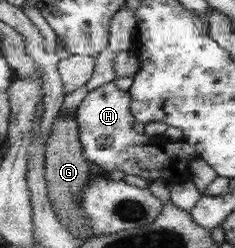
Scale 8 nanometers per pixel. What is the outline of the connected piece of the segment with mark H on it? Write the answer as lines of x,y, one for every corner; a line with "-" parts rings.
113,82
90,91
85,96
76,111
76,119
88,161
98,165
103,173
119,169
125,175
138,175
149,182
168,181
174,186
190,180
190,165
200,157
197,147
190,145
186,139
171,142
162,135
162,138
153,140
145,133
138,133
134,129
136,119
131,111
131,101
129,92
120,89

